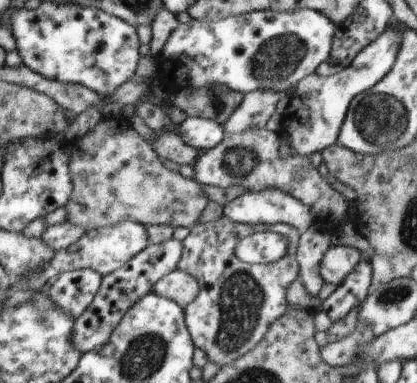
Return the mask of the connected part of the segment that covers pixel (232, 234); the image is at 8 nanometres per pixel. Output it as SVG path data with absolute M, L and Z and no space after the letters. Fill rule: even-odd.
M223 215L217 220L207 223L196 222L191 228L191 233L182 241L183 251L179 265L179 270L189 273L191 277L199 283L199 295L195 297L193 303L188 303L184 307L185 325L191 336L193 345L203 351L211 363L217 367L225 367L233 363L245 353L253 351L263 336L267 333L272 323L276 319L283 317L291 305L287 301L287 289L289 285L299 278L299 264L296 259L297 245L299 245L300 231L287 224L257 224L243 225L243 223L233 223L227 216ZM272 231L285 235L289 241L287 253L283 259L268 264L247 264L237 259L235 248L241 239L257 232Z

